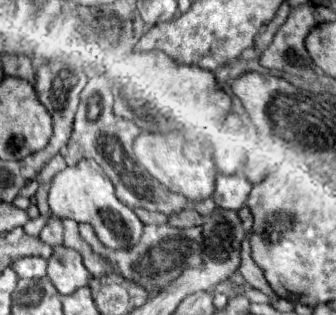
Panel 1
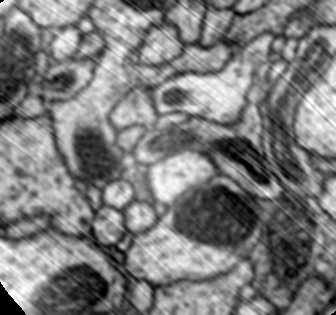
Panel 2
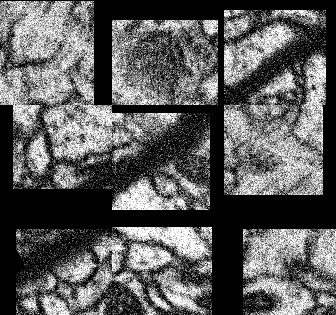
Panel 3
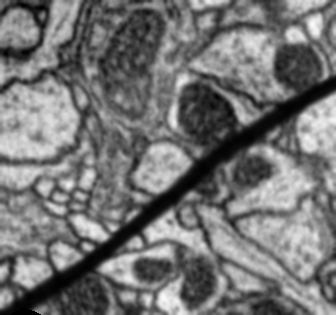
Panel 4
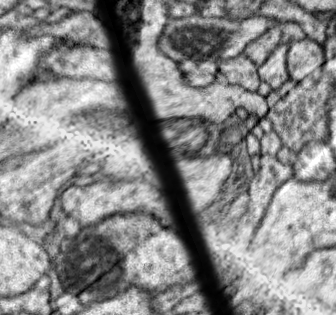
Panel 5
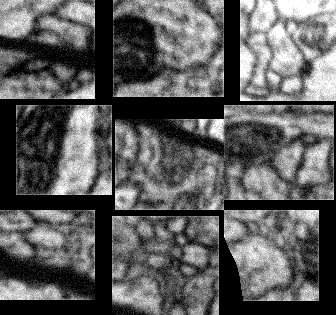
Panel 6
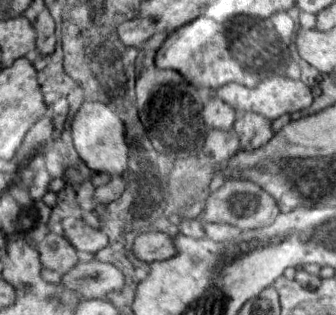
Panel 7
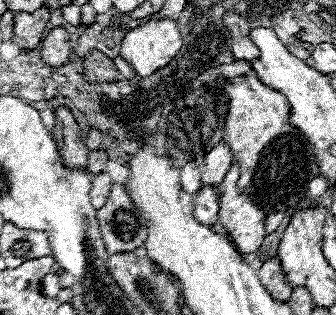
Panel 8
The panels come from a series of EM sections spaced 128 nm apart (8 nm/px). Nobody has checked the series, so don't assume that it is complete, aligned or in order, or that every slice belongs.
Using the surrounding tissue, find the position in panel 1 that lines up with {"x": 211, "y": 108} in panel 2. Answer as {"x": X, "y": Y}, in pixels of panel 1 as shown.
{"x": 104, "y": 200}

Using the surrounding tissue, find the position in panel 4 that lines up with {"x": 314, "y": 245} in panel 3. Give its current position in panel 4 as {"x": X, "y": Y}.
{"x": 249, "y": 229}

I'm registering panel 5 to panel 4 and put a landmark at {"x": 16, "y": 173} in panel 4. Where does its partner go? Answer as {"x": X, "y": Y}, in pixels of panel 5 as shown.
{"x": 314, "y": 172}

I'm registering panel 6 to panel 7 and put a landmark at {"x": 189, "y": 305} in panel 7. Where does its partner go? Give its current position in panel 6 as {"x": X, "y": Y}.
{"x": 55, "y": 142}

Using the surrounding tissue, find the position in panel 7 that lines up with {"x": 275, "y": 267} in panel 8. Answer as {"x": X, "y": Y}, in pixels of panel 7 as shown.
{"x": 332, "y": 75}

